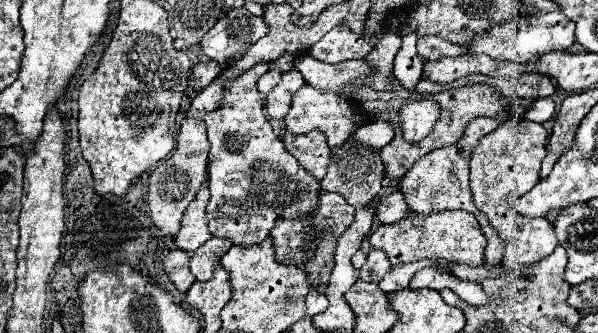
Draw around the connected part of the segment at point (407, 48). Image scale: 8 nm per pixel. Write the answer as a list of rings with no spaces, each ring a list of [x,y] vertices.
[[[407,32],[403,36],[403,44],[401,50],[395,56],[395,66],[393,66],[393,76],[407,88],[413,90],[415,84],[421,78],[421,68],[423,68],[423,58],[417,54],[415,50],[415,42],[417,42],[417,34],[415,32]]]

